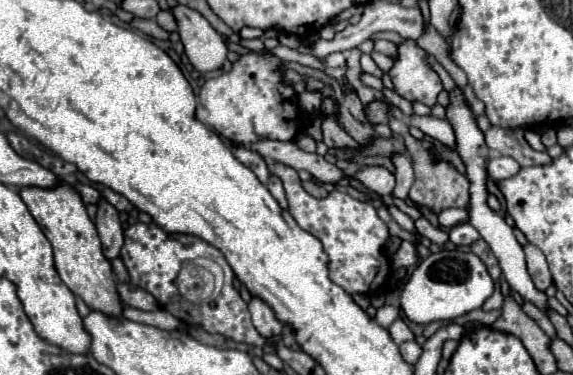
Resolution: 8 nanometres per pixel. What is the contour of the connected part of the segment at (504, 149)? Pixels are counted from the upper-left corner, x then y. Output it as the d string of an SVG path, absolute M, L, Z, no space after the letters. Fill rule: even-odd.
M491 127L485 133L485 141L487 141L489 149L493 149L501 155L513 157L521 167L551 163L551 157L547 153L539 153L539 151L529 147L529 143L525 141L525 131L523 129Z

